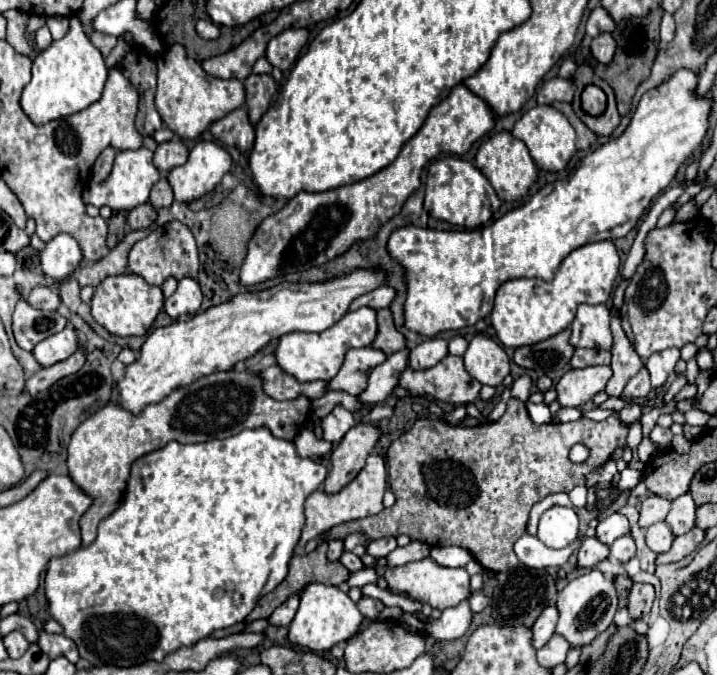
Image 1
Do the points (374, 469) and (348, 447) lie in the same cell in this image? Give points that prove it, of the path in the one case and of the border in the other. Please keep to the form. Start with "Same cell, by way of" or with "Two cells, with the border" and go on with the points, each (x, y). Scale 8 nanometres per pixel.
Two cells, with the border (321, 488), (328, 493), (339, 492), (341, 488), (347, 486), (349, 482), (352, 482), (357, 477), (357, 474), (365, 467), (367, 458), (375, 452)

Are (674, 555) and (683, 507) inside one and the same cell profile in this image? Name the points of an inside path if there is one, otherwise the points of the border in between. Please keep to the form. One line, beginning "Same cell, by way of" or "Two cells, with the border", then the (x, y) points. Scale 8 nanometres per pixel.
Two cells, with the border (674, 537), (684, 536), (687, 532), (690, 532), (695, 527)

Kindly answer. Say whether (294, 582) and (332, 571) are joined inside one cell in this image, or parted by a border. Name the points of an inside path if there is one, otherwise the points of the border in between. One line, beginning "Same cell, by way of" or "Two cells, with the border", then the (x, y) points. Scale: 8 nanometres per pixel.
Same cell, by way of (300, 583)

